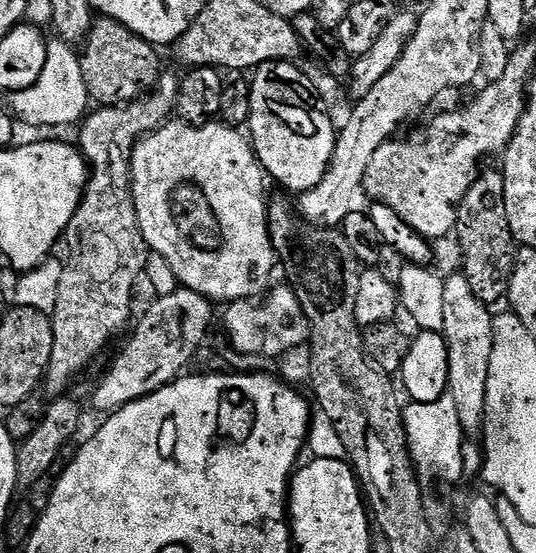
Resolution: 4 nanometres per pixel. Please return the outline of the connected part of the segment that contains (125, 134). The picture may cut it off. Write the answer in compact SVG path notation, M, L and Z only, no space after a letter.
M161 75L155 88L144 96L131 100L129 104L97 107L97 112L89 111L79 125L78 147L84 153L90 171L84 197L80 199L78 210L62 237L63 247L68 247L68 257L65 258L64 264L62 260L62 267L59 269L62 282L58 285L58 302L50 313L54 330L54 350L50 354L48 375L42 382L49 397L63 397L72 380L78 379L107 350L108 343L115 336L125 335L133 319L132 295L136 292L136 283L141 283L144 263L148 260L150 249L145 244L144 235L138 226L138 214L132 197L132 151L149 132L157 132L162 125L173 119L179 89L180 81L175 75Z

